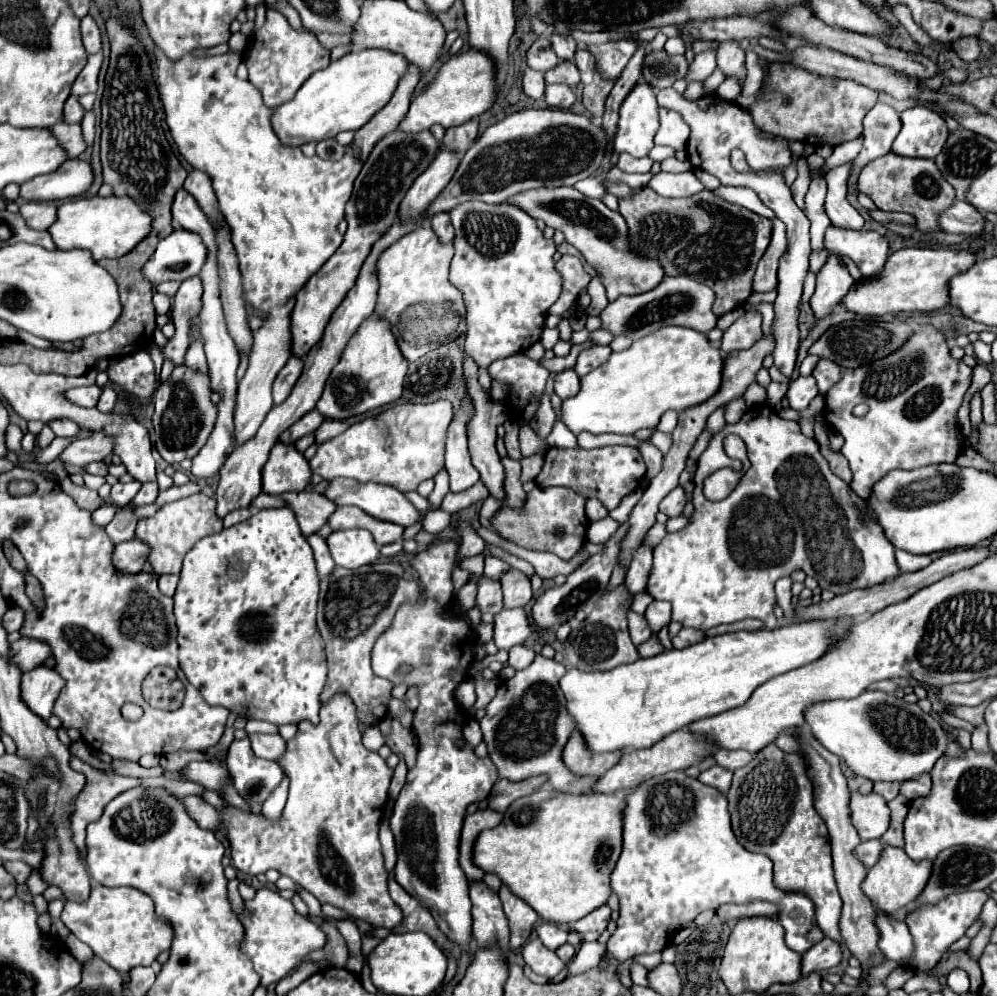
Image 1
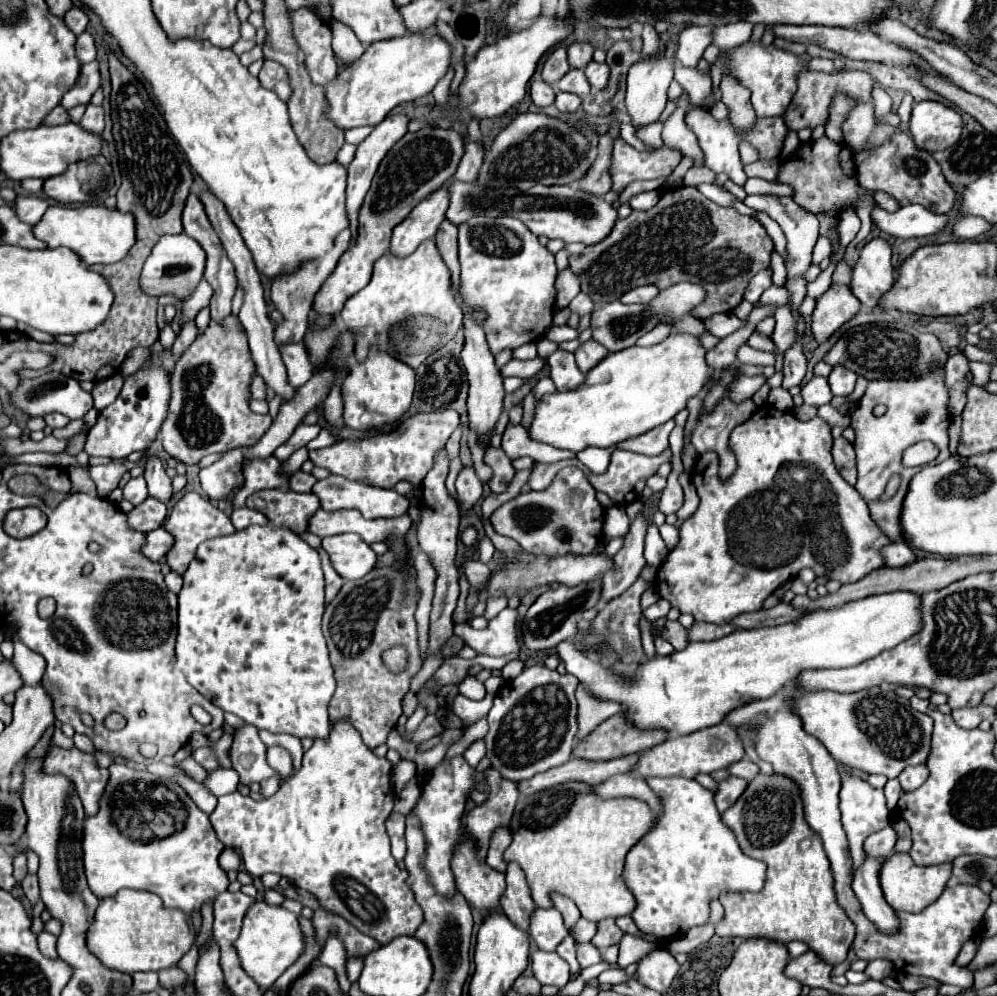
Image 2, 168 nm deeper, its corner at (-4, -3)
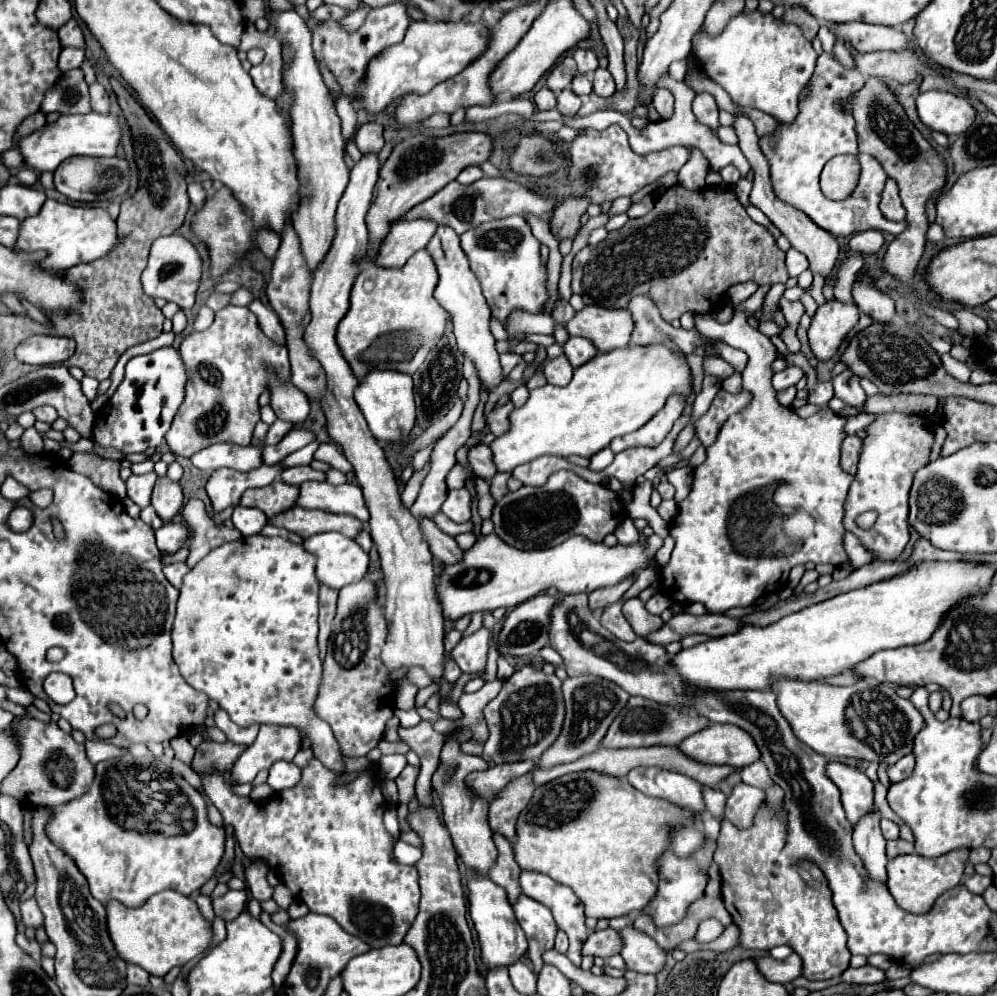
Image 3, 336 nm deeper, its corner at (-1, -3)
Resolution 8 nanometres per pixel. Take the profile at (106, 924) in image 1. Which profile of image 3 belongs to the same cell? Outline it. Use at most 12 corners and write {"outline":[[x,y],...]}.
{"outline":[[191,896],[107,904],[125,962],[161,976],[213,942]]}

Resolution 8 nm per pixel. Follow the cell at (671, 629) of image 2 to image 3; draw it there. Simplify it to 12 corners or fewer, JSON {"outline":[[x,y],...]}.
{"outline":[[639,598],[623,602],[623,614],[637,636],[663,626]]}

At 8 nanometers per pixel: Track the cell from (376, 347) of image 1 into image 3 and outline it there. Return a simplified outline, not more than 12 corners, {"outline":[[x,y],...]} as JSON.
{"outline":[[375,370],[359,404],[377,440],[401,442],[415,426],[411,376]]}

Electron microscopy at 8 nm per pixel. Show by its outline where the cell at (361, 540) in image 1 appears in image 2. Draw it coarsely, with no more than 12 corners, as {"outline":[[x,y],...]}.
{"outline":[[358,534],[328,536],[322,548],[346,580],[366,576],[376,552]]}

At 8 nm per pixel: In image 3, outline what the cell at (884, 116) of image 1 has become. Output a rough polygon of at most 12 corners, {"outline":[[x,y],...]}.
{"outline":[[839,38],[835,42],[835,58],[849,68],[855,68],[849,46]]}

